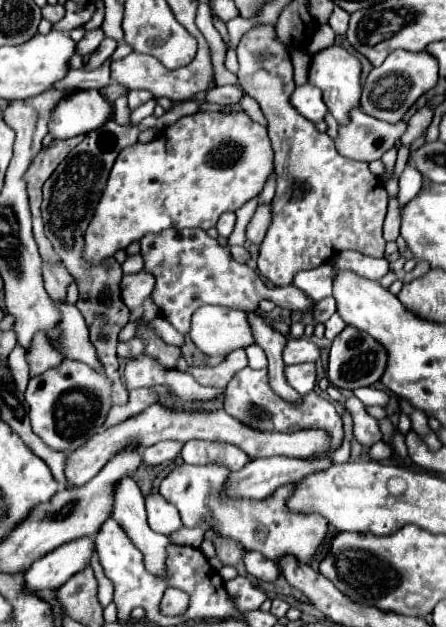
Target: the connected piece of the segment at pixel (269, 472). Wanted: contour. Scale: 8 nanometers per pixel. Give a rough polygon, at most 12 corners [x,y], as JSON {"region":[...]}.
{"region":[[252,459],[226,483],[230,497],[264,499],[326,471],[332,459]]}

